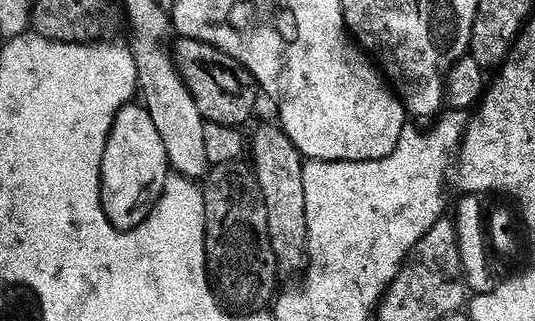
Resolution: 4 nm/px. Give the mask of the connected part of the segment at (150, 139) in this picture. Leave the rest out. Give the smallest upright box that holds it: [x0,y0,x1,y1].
[101,102,168,230]

